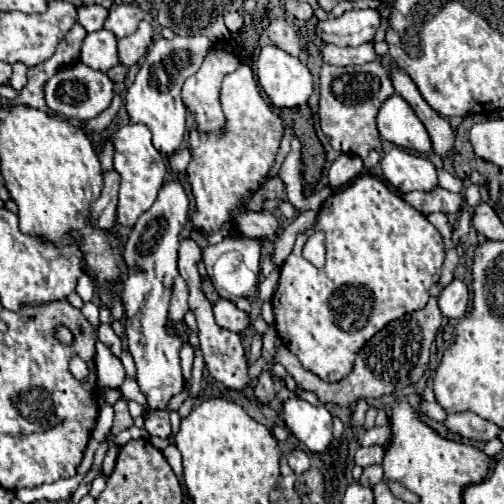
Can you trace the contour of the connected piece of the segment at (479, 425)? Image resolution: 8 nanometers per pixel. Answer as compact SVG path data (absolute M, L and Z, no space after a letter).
M452 413L444 419L444 427L450 429L452 433L458 433L464 439L470 441L480 441L486 443L490 439L496 439L500 435L500 427L496 427L494 423L478 417L476 413Z

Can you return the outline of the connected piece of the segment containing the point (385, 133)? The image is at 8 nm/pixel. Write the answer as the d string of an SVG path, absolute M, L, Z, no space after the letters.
M396 93L382 103L376 123L380 137L398 147L414 149L420 153L428 153L432 149L426 127L416 117L412 107Z

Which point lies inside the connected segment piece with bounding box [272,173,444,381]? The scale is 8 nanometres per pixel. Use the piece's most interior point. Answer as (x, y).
(382, 256)

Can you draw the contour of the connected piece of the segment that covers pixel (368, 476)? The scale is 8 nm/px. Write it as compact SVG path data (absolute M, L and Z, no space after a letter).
M370 465L370 467L364 467L364 473L362 473L358 483L364 485L364 487L374 487L382 481L383 477L382 465Z

